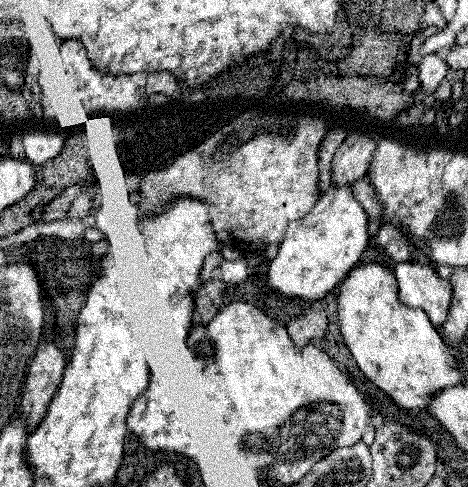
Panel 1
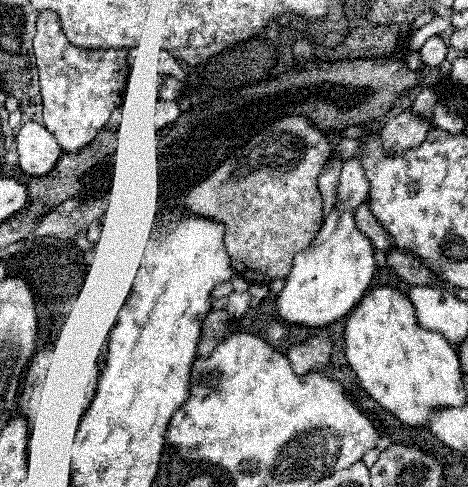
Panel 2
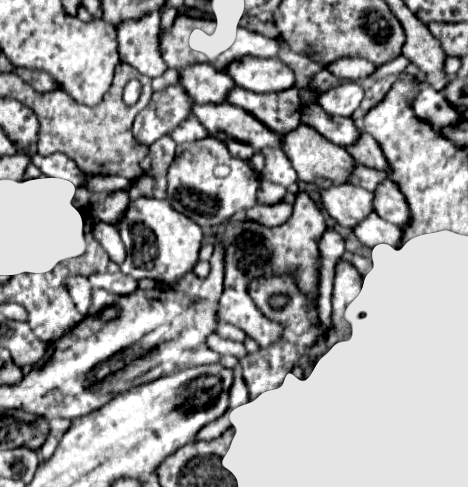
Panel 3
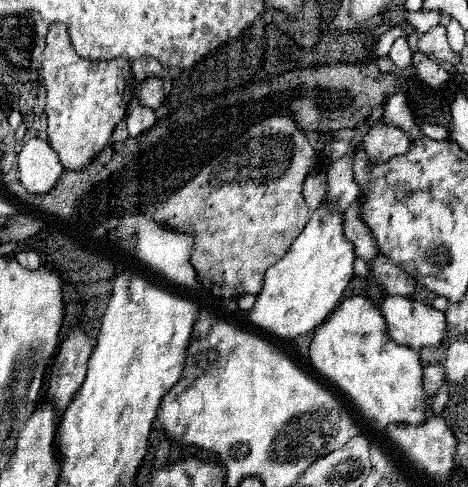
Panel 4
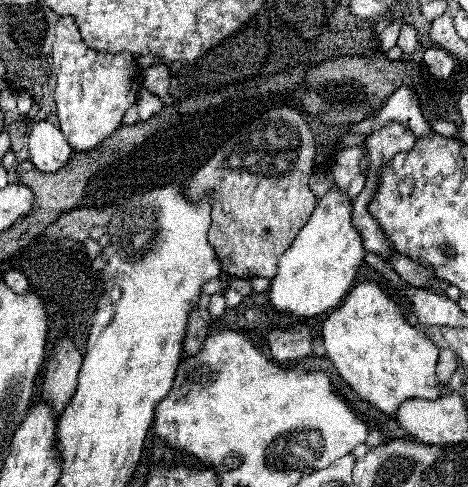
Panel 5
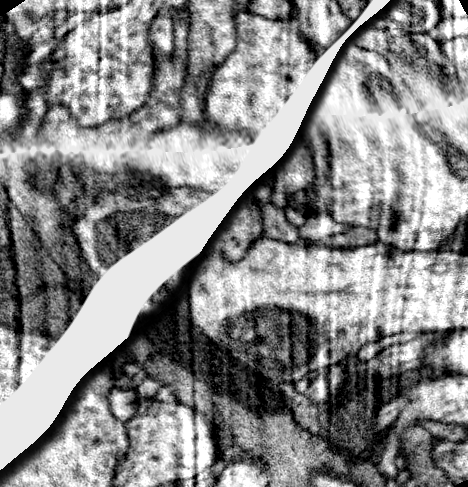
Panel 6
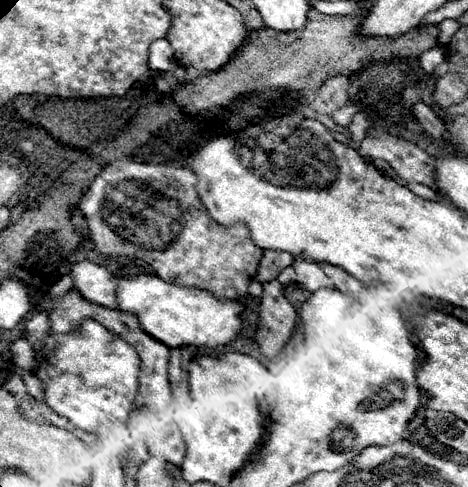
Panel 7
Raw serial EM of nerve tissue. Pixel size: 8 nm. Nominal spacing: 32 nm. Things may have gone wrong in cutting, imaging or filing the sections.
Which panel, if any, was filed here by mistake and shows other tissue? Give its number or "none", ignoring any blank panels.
3

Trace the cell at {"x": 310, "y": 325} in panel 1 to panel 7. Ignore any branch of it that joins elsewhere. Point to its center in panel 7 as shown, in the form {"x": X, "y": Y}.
{"x": 277, "y": 318}

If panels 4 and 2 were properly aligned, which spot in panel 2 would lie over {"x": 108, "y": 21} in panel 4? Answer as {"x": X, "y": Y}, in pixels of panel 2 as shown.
{"x": 101, "y": 11}

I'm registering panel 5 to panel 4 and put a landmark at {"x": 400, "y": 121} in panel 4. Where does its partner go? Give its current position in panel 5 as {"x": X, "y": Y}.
{"x": 406, "y": 113}

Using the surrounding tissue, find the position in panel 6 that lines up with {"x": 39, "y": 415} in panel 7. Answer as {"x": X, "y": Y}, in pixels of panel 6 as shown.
{"x": 66, "y": 18}

